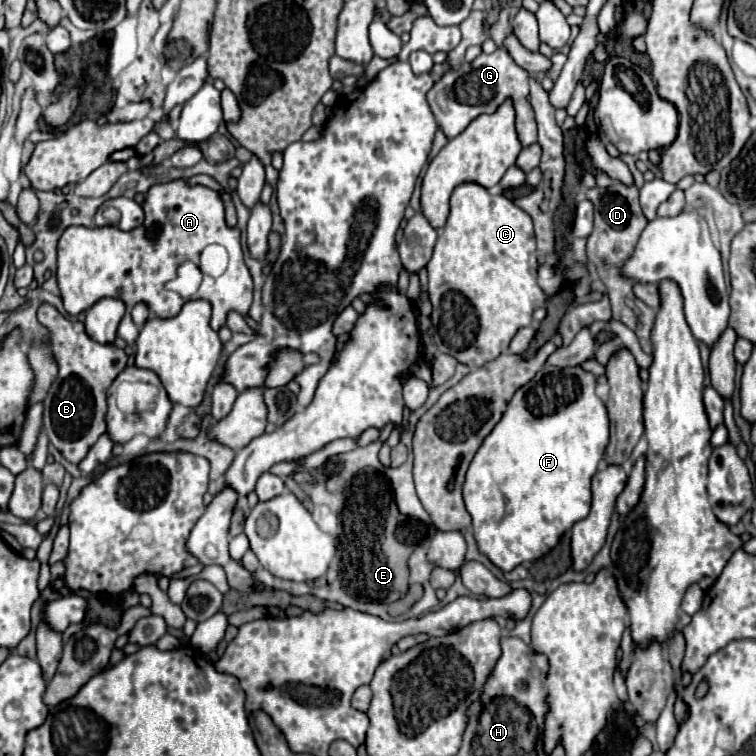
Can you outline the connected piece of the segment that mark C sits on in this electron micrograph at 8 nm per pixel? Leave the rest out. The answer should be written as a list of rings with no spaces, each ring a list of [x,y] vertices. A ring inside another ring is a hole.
[[[476,183],[458,185],[450,197],[448,221],[438,235],[434,255],[426,265],[432,327],[442,341],[442,347],[438,349],[456,357],[458,363],[468,365],[470,369],[494,361],[502,351],[508,349],[516,331],[532,323],[534,309],[546,303],[546,295],[536,283],[536,269],[536,241],[528,213],[524,213],[504,195],[490,195]]]

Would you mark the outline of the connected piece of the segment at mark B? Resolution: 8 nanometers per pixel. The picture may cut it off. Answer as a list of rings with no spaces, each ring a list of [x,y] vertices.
[[[42,305],[38,309],[38,321],[48,327],[52,353],[60,365],[58,379],[44,399],[44,431],[62,457],[78,465],[98,437],[106,433],[106,389],[126,367],[128,357],[114,343],[102,345],[90,339],[84,331],[84,323],[64,319],[52,305]]]

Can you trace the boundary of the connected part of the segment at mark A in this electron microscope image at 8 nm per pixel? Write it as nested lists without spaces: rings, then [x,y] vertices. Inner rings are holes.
[[[184,179],[172,183],[154,185],[144,203],[144,225],[122,231],[118,227],[68,227],[58,243],[58,289],[64,301],[64,309],[70,315],[88,311],[100,297],[116,297],[132,309],[136,303],[146,301],[156,317],[174,317],[188,301],[176,291],[168,291],[164,285],[178,275],[178,265],[184,261],[198,261],[202,249],[210,243],[224,245],[230,255],[228,269],[210,276],[202,273],[202,285],[190,299],[208,299],[212,303],[212,329],[218,331],[226,323],[228,311],[248,313],[252,303],[252,277],[242,259],[240,231],[232,229],[224,221],[224,203],[220,195],[204,185],[188,187]],[[160,225],[162,233],[156,241],[146,237],[146,229]]]

